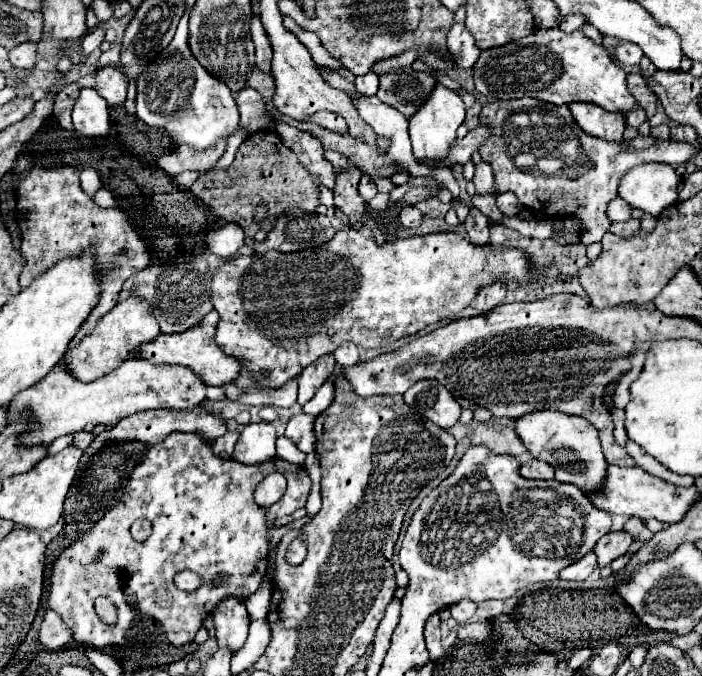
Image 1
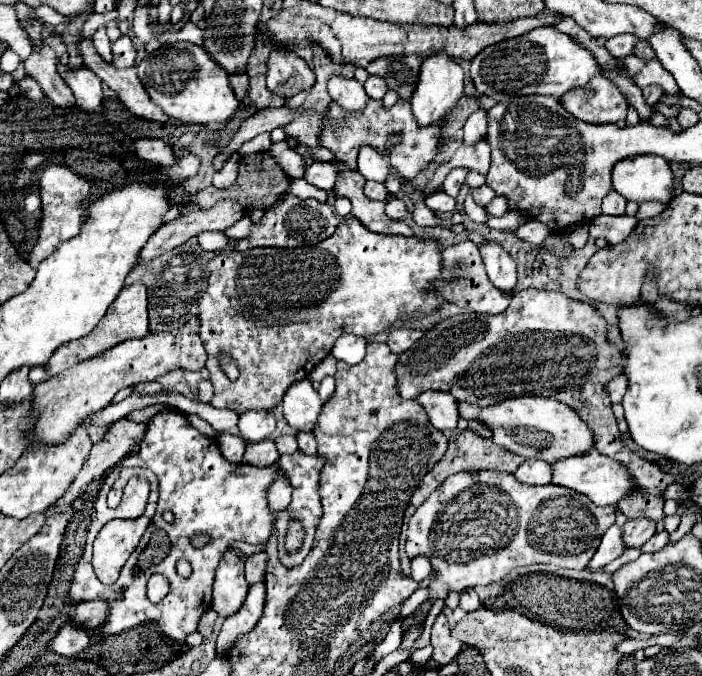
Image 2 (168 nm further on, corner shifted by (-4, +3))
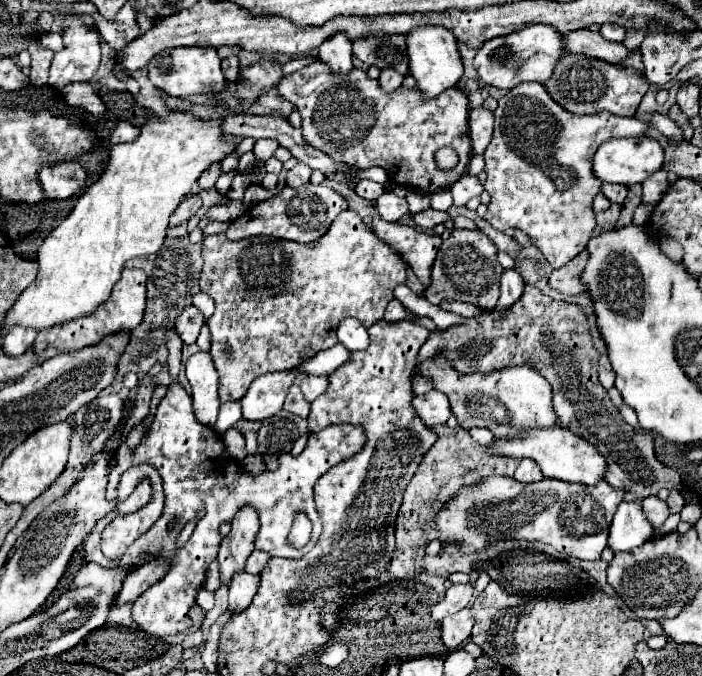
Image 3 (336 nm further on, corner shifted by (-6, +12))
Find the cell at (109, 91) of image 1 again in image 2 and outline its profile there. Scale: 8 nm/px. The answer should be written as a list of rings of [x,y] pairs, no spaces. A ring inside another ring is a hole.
[[[122,35],[116,43],[112,43],[112,65],[116,67],[132,67],[136,59],[136,45],[128,35]]]

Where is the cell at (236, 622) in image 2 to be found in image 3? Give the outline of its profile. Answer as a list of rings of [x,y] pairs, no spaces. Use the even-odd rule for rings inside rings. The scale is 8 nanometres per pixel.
[[[240,572],[238,576],[234,576],[234,582],[230,584],[230,610],[240,612],[246,606],[250,606],[256,590],[258,576],[252,576],[248,572]]]

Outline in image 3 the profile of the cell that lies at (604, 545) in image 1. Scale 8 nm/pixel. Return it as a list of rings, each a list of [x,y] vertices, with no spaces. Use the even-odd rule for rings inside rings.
[[[650,496],[650,498],[644,498],[642,500],[642,508],[644,508],[644,514],[646,518],[652,522],[654,528],[662,526],[662,522],[670,516],[670,508],[664,500],[660,500],[658,496]]]

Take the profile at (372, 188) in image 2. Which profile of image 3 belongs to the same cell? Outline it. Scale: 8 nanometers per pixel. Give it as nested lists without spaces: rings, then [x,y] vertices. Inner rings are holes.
[[[360,180],[356,186],[354,186],[354,192],[360,196],[360,198],[366,198],[366,200],[376,200],[382,192],[384,192],[384,186],[378,184],[378,182],[372,182],[372,180]]]

